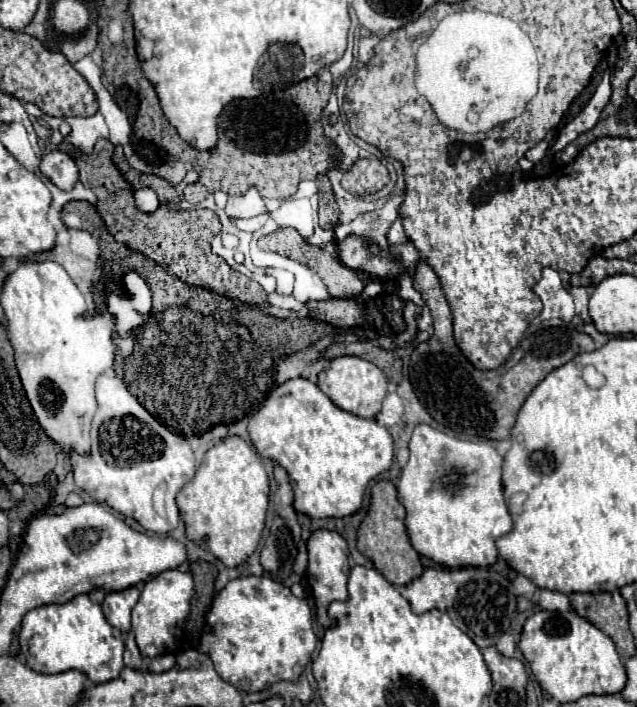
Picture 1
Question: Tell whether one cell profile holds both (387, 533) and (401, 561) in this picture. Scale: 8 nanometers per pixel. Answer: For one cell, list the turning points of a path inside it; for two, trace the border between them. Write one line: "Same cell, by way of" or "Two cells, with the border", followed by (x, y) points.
Same cell, by way of (392, 546)

